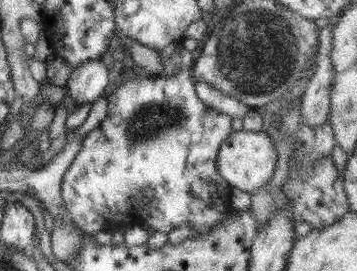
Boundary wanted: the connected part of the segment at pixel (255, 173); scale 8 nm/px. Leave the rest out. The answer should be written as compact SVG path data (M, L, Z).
M239 130L232 131L222 141L216 159L216 167L230 187L250 193L272 179L276 161L278 161L278 152L274 148L273 140L266 132Z

